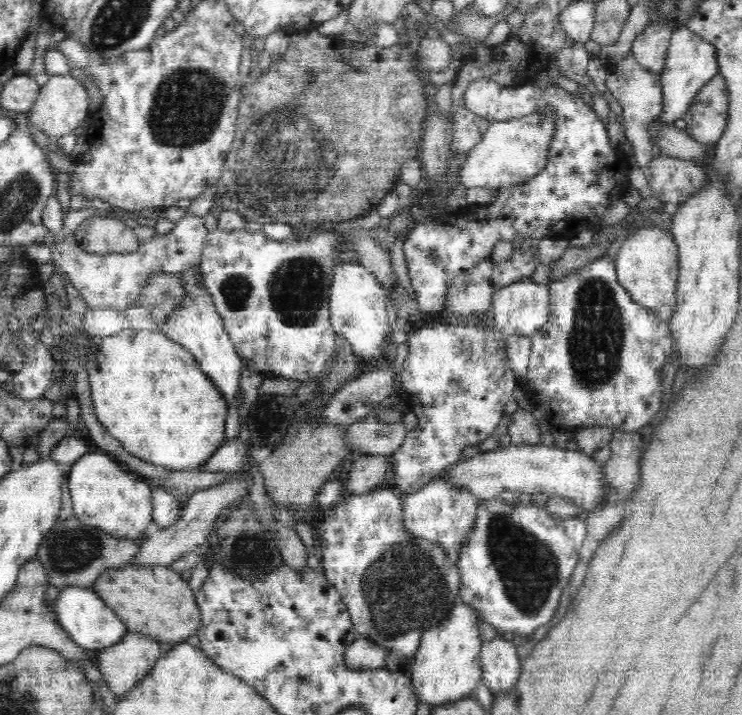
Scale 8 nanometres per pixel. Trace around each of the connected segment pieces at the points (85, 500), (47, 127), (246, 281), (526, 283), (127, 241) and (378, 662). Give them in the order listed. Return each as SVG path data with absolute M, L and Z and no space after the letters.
M86 453L69 470L68 488L73 514L82 525L90 525L108 532L120 540L138 539L153 529L152 488L145 480L133 477L110 459L108 453Z
M56 74L46 82L40 89L32 108L28 111L31 127L44 132L55 141L64 136L64 134L72 133L78 128L88 114L88 94L86 88L70 78L69 74Z
M244 227L230 231L216 229L207 234L200 264L200 268L202 268L202 273L204 274L206 289L211 293L211 299L216 306L216 311L220 314L224 328L234 343L234 347L236 347L235 351L242 358L248 358L254 364L256 370L270 372L270 376L276 374L276 376L283 377L284 379L308 382L316 380L316 376L319 376L320 372L323 372L324 368L327 368L327 362L332 358L332 352L335 350L334 340L336 340L337 334L334 334L334 329L330 328L330 306L329 298L326 298L326 294L329 296L330 288L332 288L332 278L335 275L336 262L340 262L340 255L336 256L336 252L340 250L340 246L342 244L340 244L338 236L332 234L332 232L316 234L316 236L308 238L308 240L298 240L298 238L292 240L289 237L288 239L284 239L284 242L268 238L261 230L250 232L246 231Z
M522 279L515 284L500 287L493 292L491 310L494 311L493 326L506 335L529 336L540 330L549 318L549 285L537 284L529 279Z
M93 215L77 226L74 236L85 252L98 256L131 255L134 254L140 246L134 229L128 227L124 223L124 218L119 216L108 217Z
M357 636L356 640L347 648L344 662L347 668L356 670L382 668L386 666L388 656L392 654L383 645Z

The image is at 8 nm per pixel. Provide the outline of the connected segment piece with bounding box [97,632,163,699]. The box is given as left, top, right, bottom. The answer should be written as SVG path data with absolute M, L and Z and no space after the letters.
M130 633L124 635L118 643L102 650L98 654L98 664L103 680L110 690L123 699L154 668L156 661L163 655L160 643L148 635Z

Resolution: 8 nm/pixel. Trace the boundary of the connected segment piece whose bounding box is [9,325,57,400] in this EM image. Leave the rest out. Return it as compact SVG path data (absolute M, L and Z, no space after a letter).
M21 325L19 333L27 357L24 367L20 371L14 371L9 385L14 388L16 395L24 397L24 400L41 398L56 380L57 363L53 358L52 348L40 341L40 334L34 329Z

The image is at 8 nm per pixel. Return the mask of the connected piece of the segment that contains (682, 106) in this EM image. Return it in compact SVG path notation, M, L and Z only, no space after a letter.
M688 27L674 30L670 39L665 67L661 72L664 112L654 120L658 125L672 125L678 118L683 118L698 91L719 70L716 49Z

